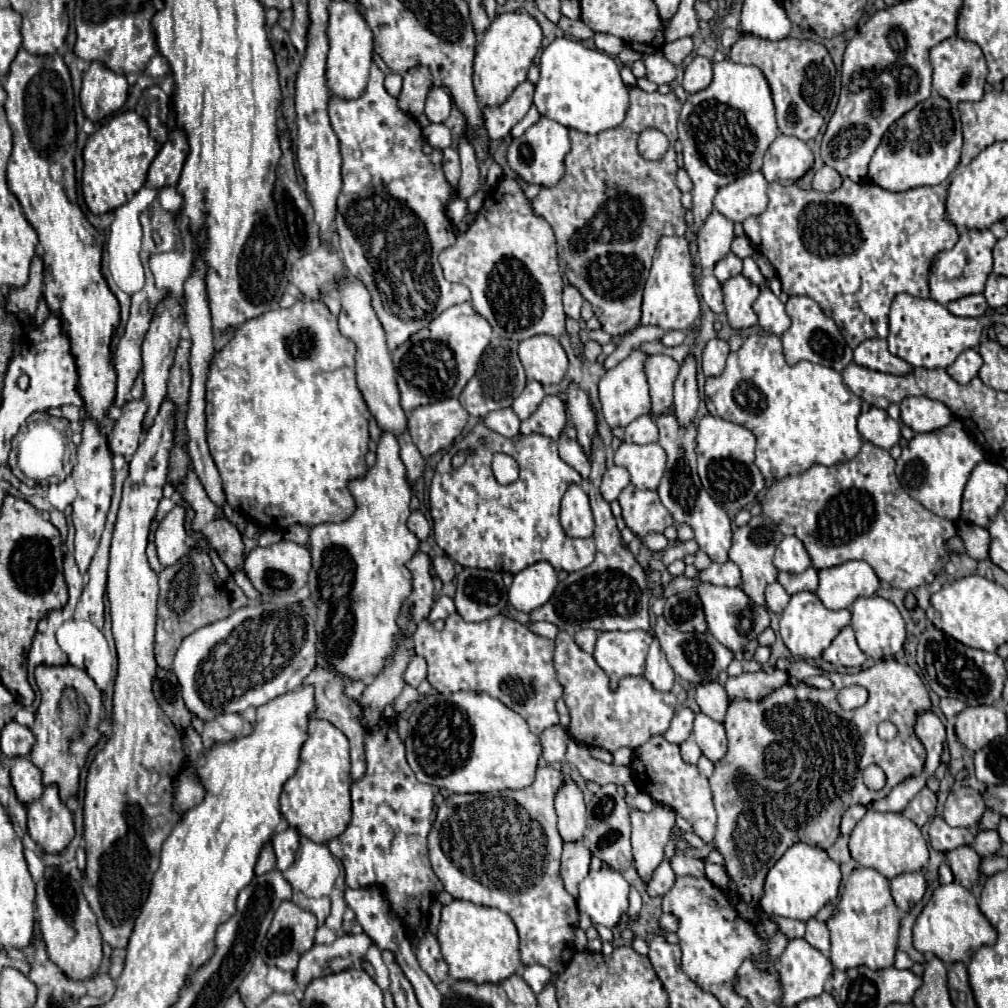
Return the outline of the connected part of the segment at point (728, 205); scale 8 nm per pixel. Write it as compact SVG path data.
M760 171L748 173L740 179L736 179L734 183L718 189L714 207L722 215L730 217L730 221L742 223L750 215L764 213L764 209L768 205L766 187L768 187L768 181L764 179L764 175Z

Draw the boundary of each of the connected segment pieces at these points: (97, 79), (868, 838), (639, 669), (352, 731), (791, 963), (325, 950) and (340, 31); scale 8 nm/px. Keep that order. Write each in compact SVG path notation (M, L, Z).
M92 61L90 69L84 73L80 105L84 115L92 123L100 123L108 115L116 113L128 97L128 83L124 75L114 73L100 61Z
M868 809L868 813L856 823L854 831L850 833L848 847L856 863L880 871L886 879L892 879L900 873L922 871L928 863L928 847L920 829L902 813L878 813L874 809Z
M646 631L598 633L594 659L606 671L610 681L620 681L626 675L642 675L652 639L654 637Z
M314 669L306 681L302 681L302 685L312 685L314 687L314 703L316 703L316 711L310 715L312 719L326 719L332 725L336 725L350 741L350 755L352 755L352 771L350 777L352 781L362 779L362 775L366 773L366 757L364 757L364 735L366 731L362 729L362 725L358 725L358 703L350 697L344 695L344 679L338 677L336 673L330 673L330 669Z
M792 939L784 953L778 959L778 975L780 975L780 985L784 989L782 1005L784 1007L796 1007L800 1001L818 997L824 991L824 983L832 973L832 961L820 953L816 947L812 947L806 939Z
M344 933L328 945L316 943L300 957L296 969L296 979L300 987L306 987L312 979L356 967L358 961L362 963L366 959L366 951L372 945L374 941L366 933Z
M330 3L328 5L328 61L326 61L326 85L334 97L352 101L364 95L368 83L368 71L372 65L372 33L352 3Z

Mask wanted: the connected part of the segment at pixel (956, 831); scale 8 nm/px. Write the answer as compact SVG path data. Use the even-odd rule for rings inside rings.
M934 817L928 829L930 843L936 851L950 851L960 845L972 845L974 835L964 827L950 827L942 817Z

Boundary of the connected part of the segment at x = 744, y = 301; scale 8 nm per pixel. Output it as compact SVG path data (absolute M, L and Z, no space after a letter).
M734 275L722 283L722 291L724 291L728 323L734 329L752 327L758 323L758 315L752 309L752 303L760 293L758 285L754 285L744 275Z

